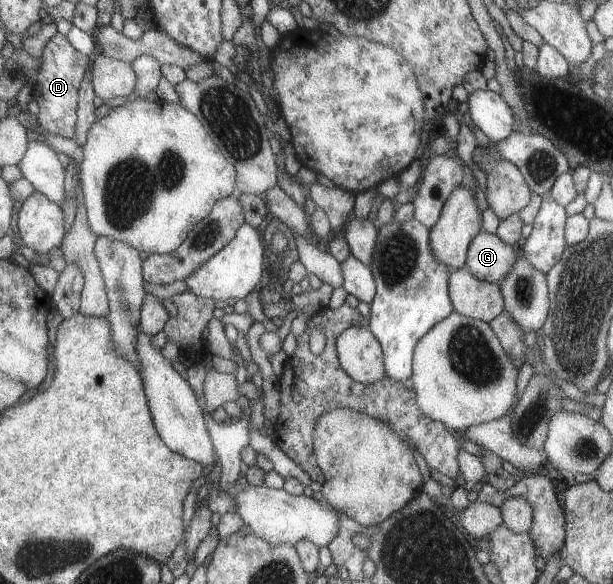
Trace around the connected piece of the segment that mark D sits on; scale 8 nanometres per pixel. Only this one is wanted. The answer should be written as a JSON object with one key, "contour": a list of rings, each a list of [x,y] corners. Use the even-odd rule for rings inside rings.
{"contour":[[[57,33],[47,43],[42,59],[43,65],[34,85],[34,99],[40,106],[38,121],[43,131],[62,138],[74,139],[78,126],[79,91],[82,89],[91,59],[75,49],[69,39],[61,33]]]}

